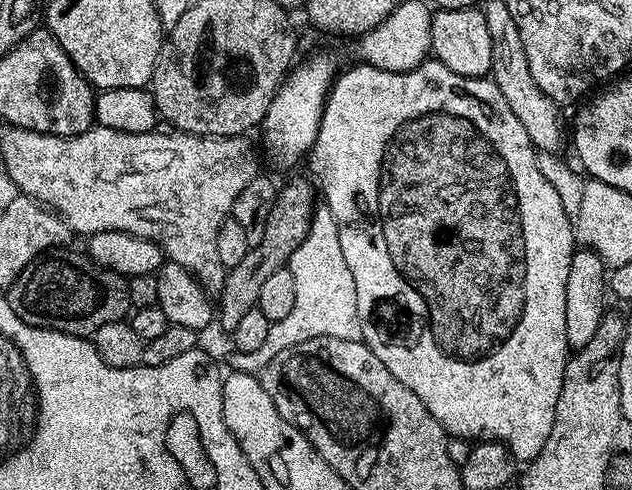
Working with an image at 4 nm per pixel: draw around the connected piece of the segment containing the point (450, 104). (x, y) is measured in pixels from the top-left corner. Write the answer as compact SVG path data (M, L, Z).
M436 60L421 62L411 71L384 71L366 64L356 65L346 74L336 75L325 101L317 139L308 150L307 163L313 173L312 181L319 184L320 193L321 190L325 193L324 205L335 216L343 257L355 279L361 337L371 352L387 364L387 372L423 400L427 412L439 420L446 434L454 439L502 442L511 448L518 463L528 464L539 456L551 436L565 363L571 354L567 340L567 272L575 249L574 223L559 200L559 192L543 176L537 163L538 151L523 124L519 124L519 116L511 112L511 104L503 100L503 92L499 92L492 77L459 76L459 72L451 72L451 68Z

